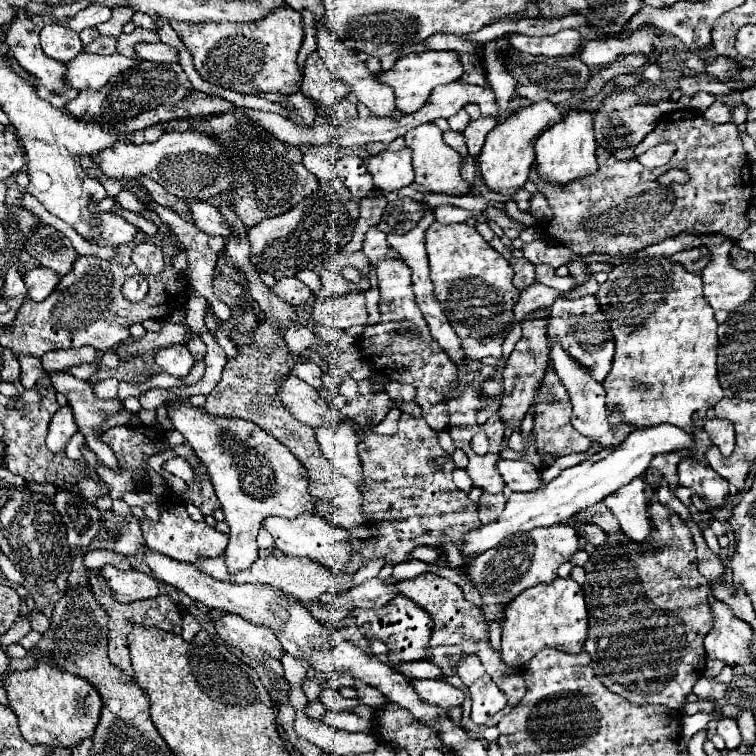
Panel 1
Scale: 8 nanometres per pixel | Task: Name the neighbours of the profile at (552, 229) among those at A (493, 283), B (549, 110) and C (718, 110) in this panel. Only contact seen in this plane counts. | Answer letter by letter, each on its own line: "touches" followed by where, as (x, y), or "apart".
A: apart
B: touches (529, 171)
C: touches (717, 123)

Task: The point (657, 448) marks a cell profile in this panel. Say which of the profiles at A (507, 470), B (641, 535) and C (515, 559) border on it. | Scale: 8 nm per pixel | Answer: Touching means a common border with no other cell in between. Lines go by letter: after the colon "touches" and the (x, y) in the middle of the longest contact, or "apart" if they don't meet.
A: touches (528, 492)
B: touches (622, 487)
C: touches (517, 532)

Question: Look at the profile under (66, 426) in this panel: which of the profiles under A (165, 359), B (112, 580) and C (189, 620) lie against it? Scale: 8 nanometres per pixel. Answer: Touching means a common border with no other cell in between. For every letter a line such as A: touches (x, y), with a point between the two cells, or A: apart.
A: apart
B: apart
C: apart

